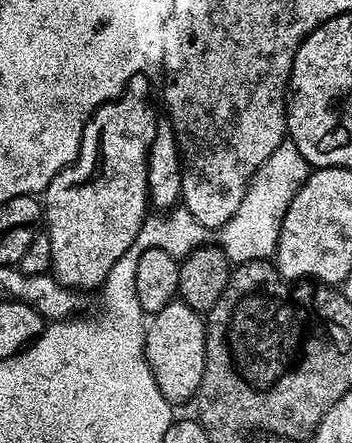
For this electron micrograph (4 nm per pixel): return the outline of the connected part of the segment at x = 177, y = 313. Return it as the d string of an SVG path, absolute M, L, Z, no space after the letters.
M174 300L159 312L142 317L141 347L152 383L156 386L166 407L185 408L194 401L198 391L199 364L201 363L201 340L199 322L188 306Z

